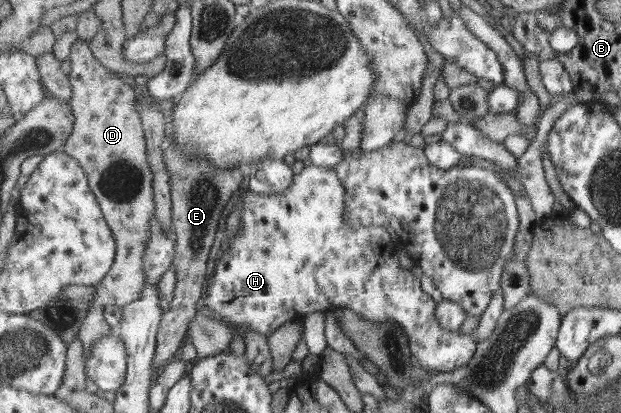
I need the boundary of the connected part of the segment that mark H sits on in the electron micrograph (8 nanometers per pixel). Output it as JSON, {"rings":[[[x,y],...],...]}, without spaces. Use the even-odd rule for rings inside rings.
{"rings":[[[306,165],[305,168],[299,173],[294,175],[293,185],[285,193],[273,195],[261,195],[254,189],[247,190],[245,194],[244,209],[242,209],[242,229],[236,235],[236,239],[232,239],[229,245],[224,248],[221,253],[220,266],[218,267],[218,275],[215,279],[210,281],[208,286],[207,298],[203,304],[207,305],[211,311],[219,314],[223,321],[229,321],[234,325],[253,325],[259,333],[271,336],[279,327],[285,323],[298,321],[313,312],[327,312],[337,308],[348,307],[353,312],[359,314],[361,318],[373,322],[373,324],[385,324],[385,322],[393,322],[397,326],[401,326],[405,330],[408,337],[409,347],[411,348],[412,355],[418,361],[421,368],[429,368],[433,370],[442,371],[455,371],[461,366],[466,366],[474,356],[478,343],[471,336],[463,336],[459,332],[451,332],[447,328],[441,327],[435,319],[435,310],[437,310],[438,303],[431,301],[431,295],[427,295],[421,287],[421,279],[415,277],[411,270],[405,270],[397,257],[395,257],[394,243],[391,239],[391,229],[381,226],[359,226],[354,228],[346,222],[346,195],[348,189],[345,187],[345,182],[340,178],[336,170],[317,167],[315,165]]]}

